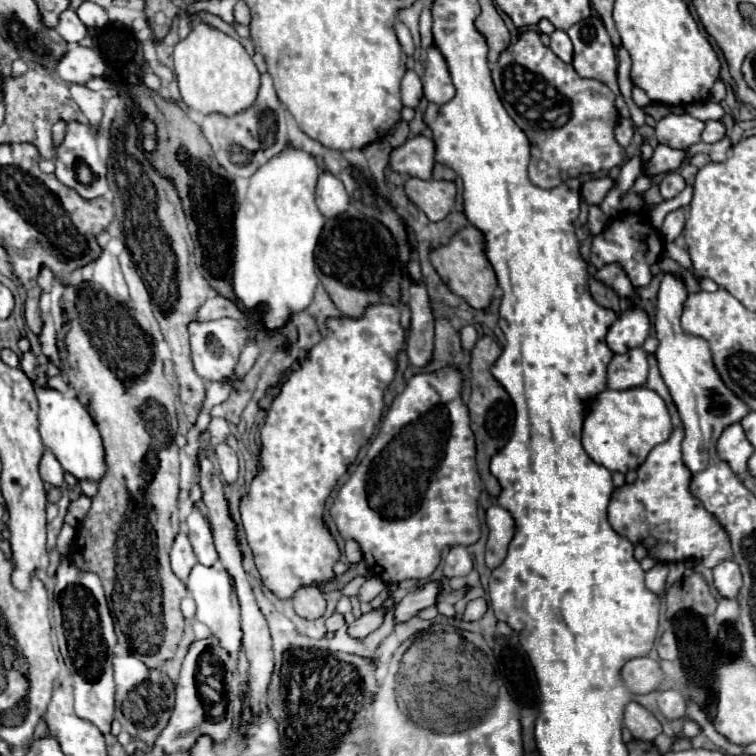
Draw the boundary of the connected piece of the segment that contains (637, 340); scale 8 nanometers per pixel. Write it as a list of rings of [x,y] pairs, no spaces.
[[[638,306],[624,312],[608,330],[606,342],[614,354],[626,354],[632,348],[640,348],[650,334],[650,320]]]

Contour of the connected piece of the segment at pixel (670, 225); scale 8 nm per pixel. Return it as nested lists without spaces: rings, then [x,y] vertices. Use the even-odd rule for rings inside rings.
[[[674,210],[674,212],[666,214],[664,224],[662,224],[662,228],[660,228],[660,236],[662,236],[666,242],[674,242],[674,240],[682,234],[684,222],[686,222],[684,210]]]

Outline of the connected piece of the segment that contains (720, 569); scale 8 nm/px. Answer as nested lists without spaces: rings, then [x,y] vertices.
[[[724,562],[718,564],[714,570],[714,588],[722,598],[736,600],[742,588],[742,574],[736,562]]]

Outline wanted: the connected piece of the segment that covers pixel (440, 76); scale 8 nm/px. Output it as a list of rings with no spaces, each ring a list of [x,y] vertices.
[[[432,46],[426,52],[428,60],[426,60],[426,72],[424,72],[424,96],[428,98],[428,102],[434,104],[446,104],[448,100],[452,100],[454,96],[454,86],[448,74],[448,66],[444,62],[444,56],[440,56],[440,52]]]

